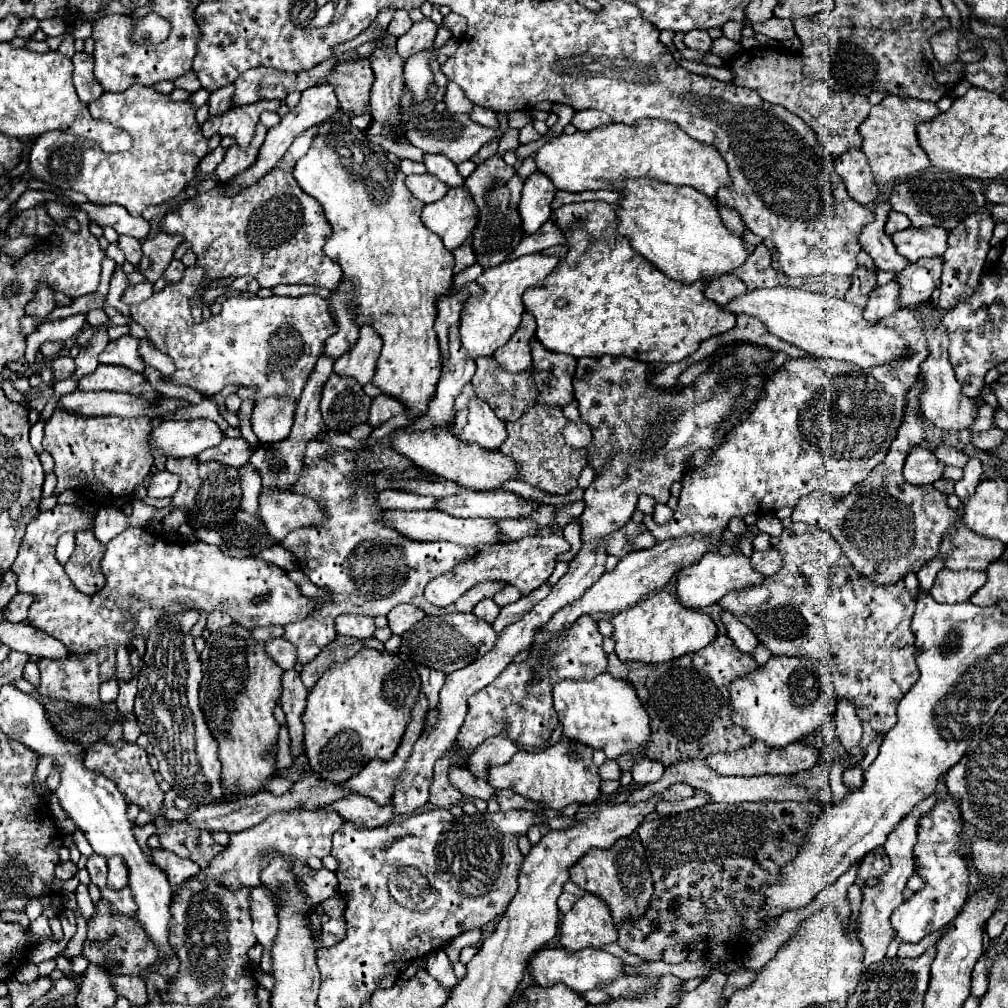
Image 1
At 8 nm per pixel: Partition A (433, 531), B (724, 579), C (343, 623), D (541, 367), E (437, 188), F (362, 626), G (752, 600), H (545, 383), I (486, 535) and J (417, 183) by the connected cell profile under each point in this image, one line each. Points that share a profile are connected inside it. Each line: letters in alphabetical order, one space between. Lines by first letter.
A I
B
C F
D H
E J
G

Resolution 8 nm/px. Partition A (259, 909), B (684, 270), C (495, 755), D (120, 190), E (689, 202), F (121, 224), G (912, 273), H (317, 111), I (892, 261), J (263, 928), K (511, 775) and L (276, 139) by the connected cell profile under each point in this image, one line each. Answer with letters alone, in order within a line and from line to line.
A J
B E
C
D
F
G
H L
I
K

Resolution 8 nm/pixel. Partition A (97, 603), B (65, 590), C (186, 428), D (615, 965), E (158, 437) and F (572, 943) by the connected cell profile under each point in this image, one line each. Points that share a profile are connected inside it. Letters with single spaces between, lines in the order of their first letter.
A B
C E
D
F

